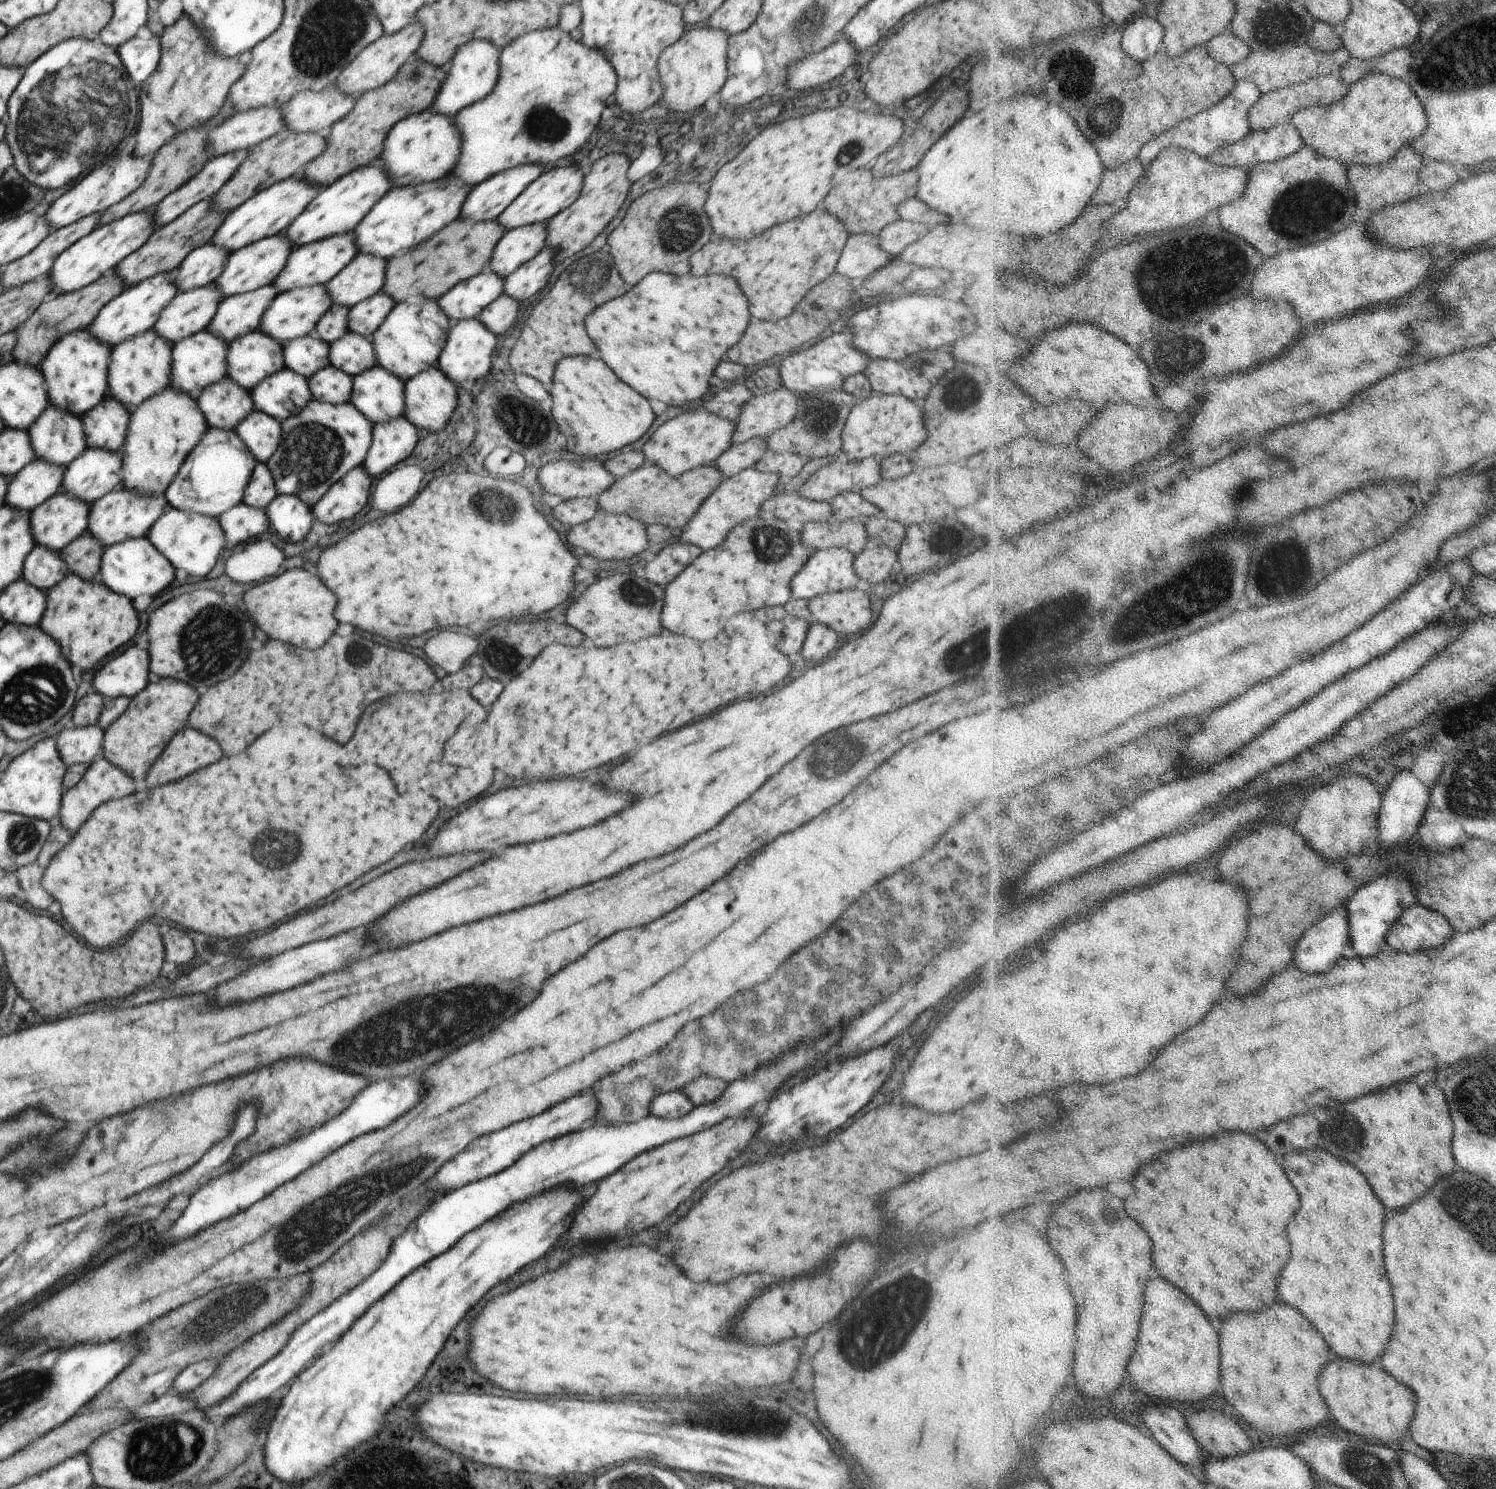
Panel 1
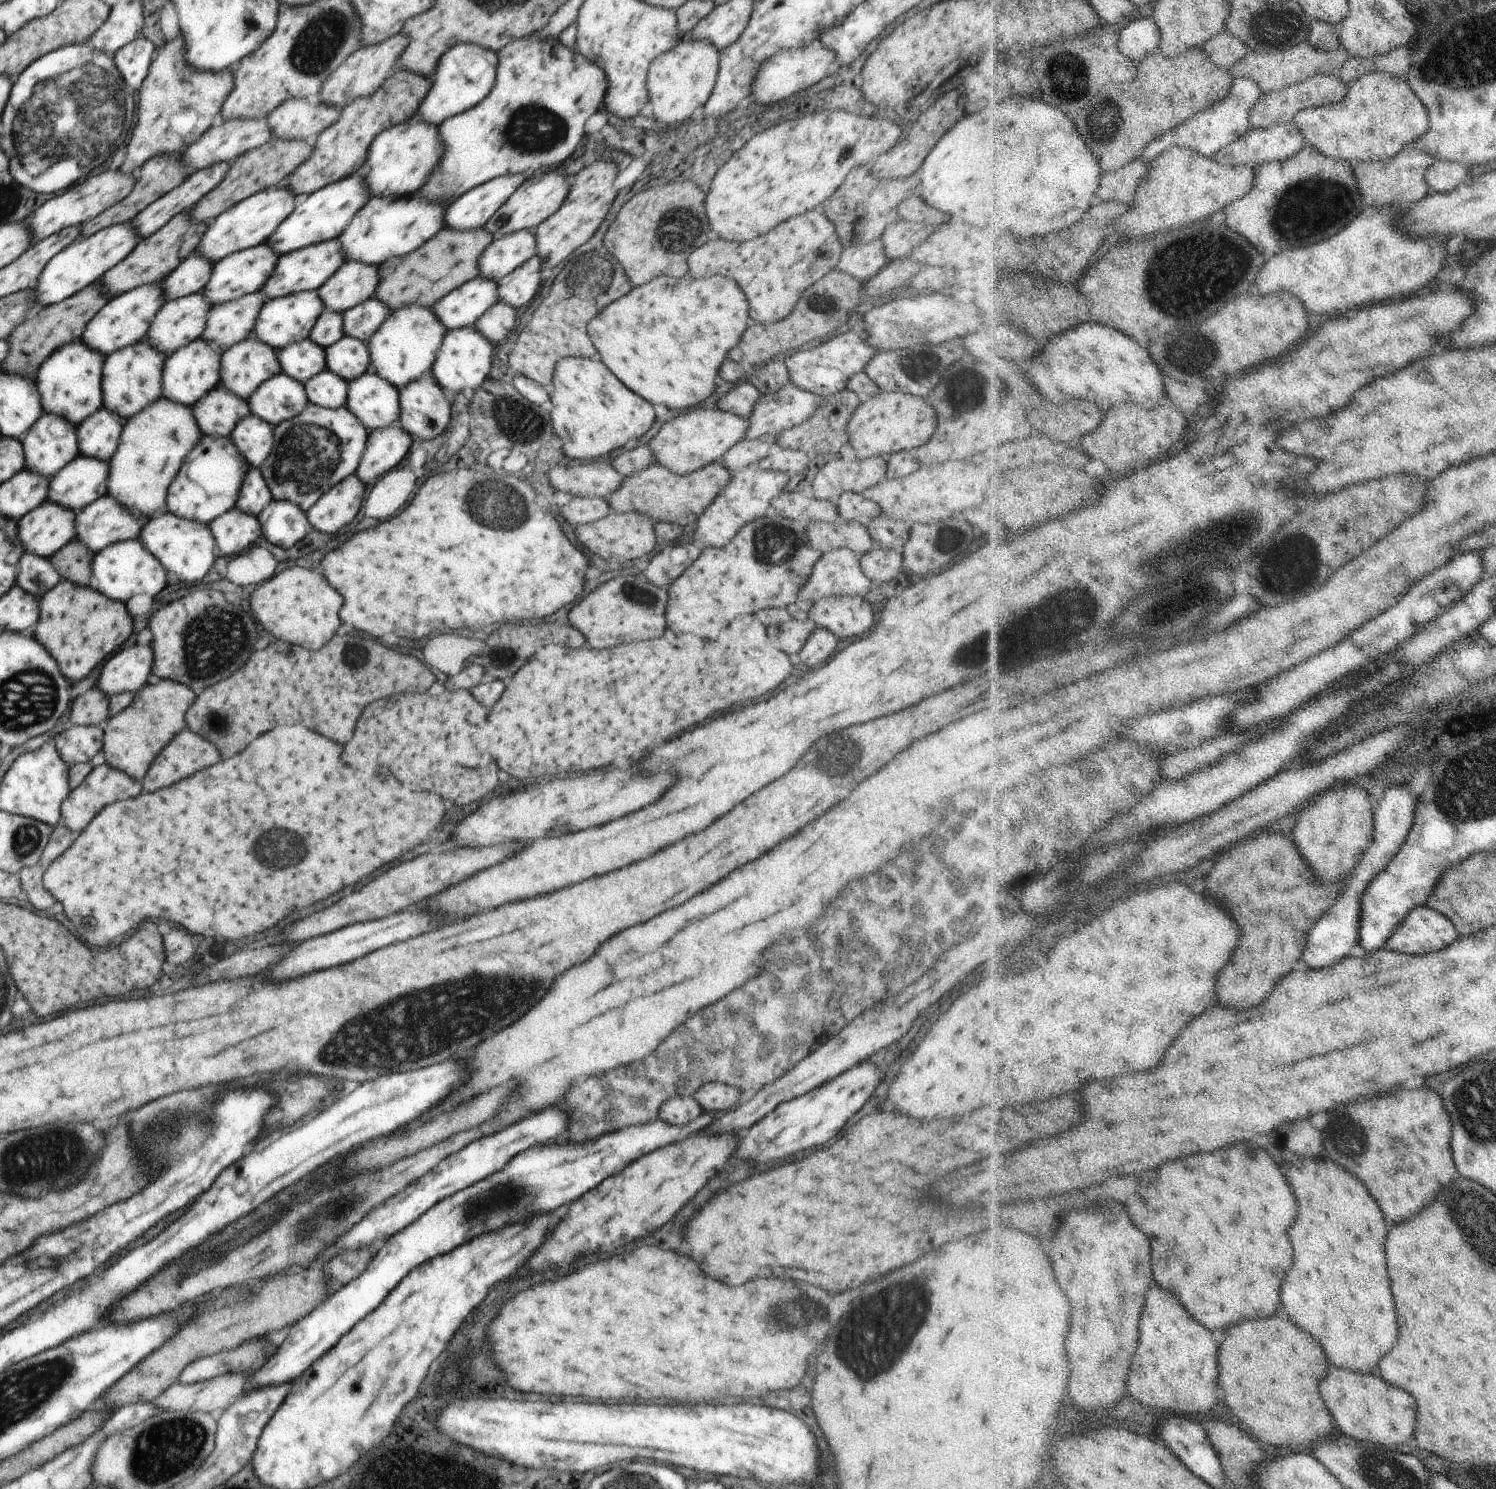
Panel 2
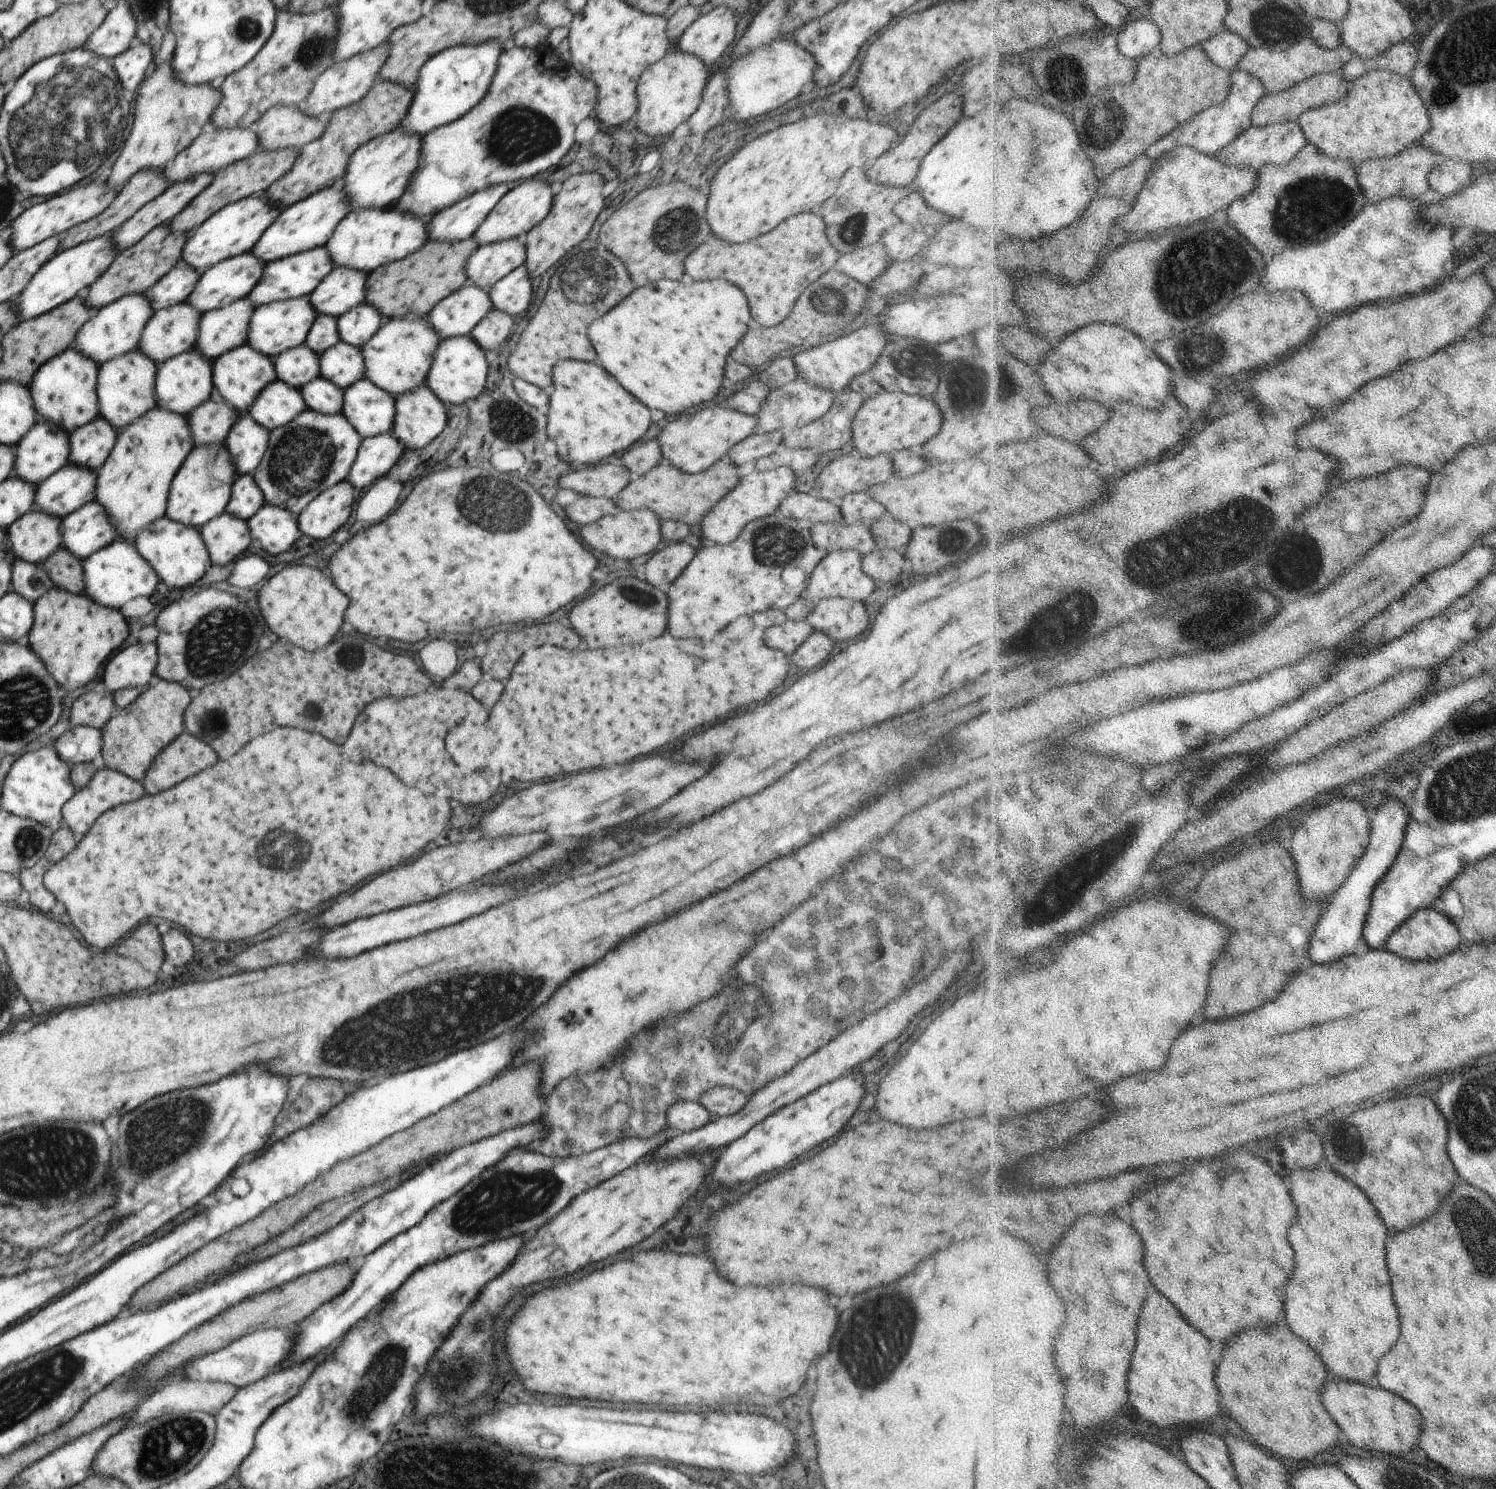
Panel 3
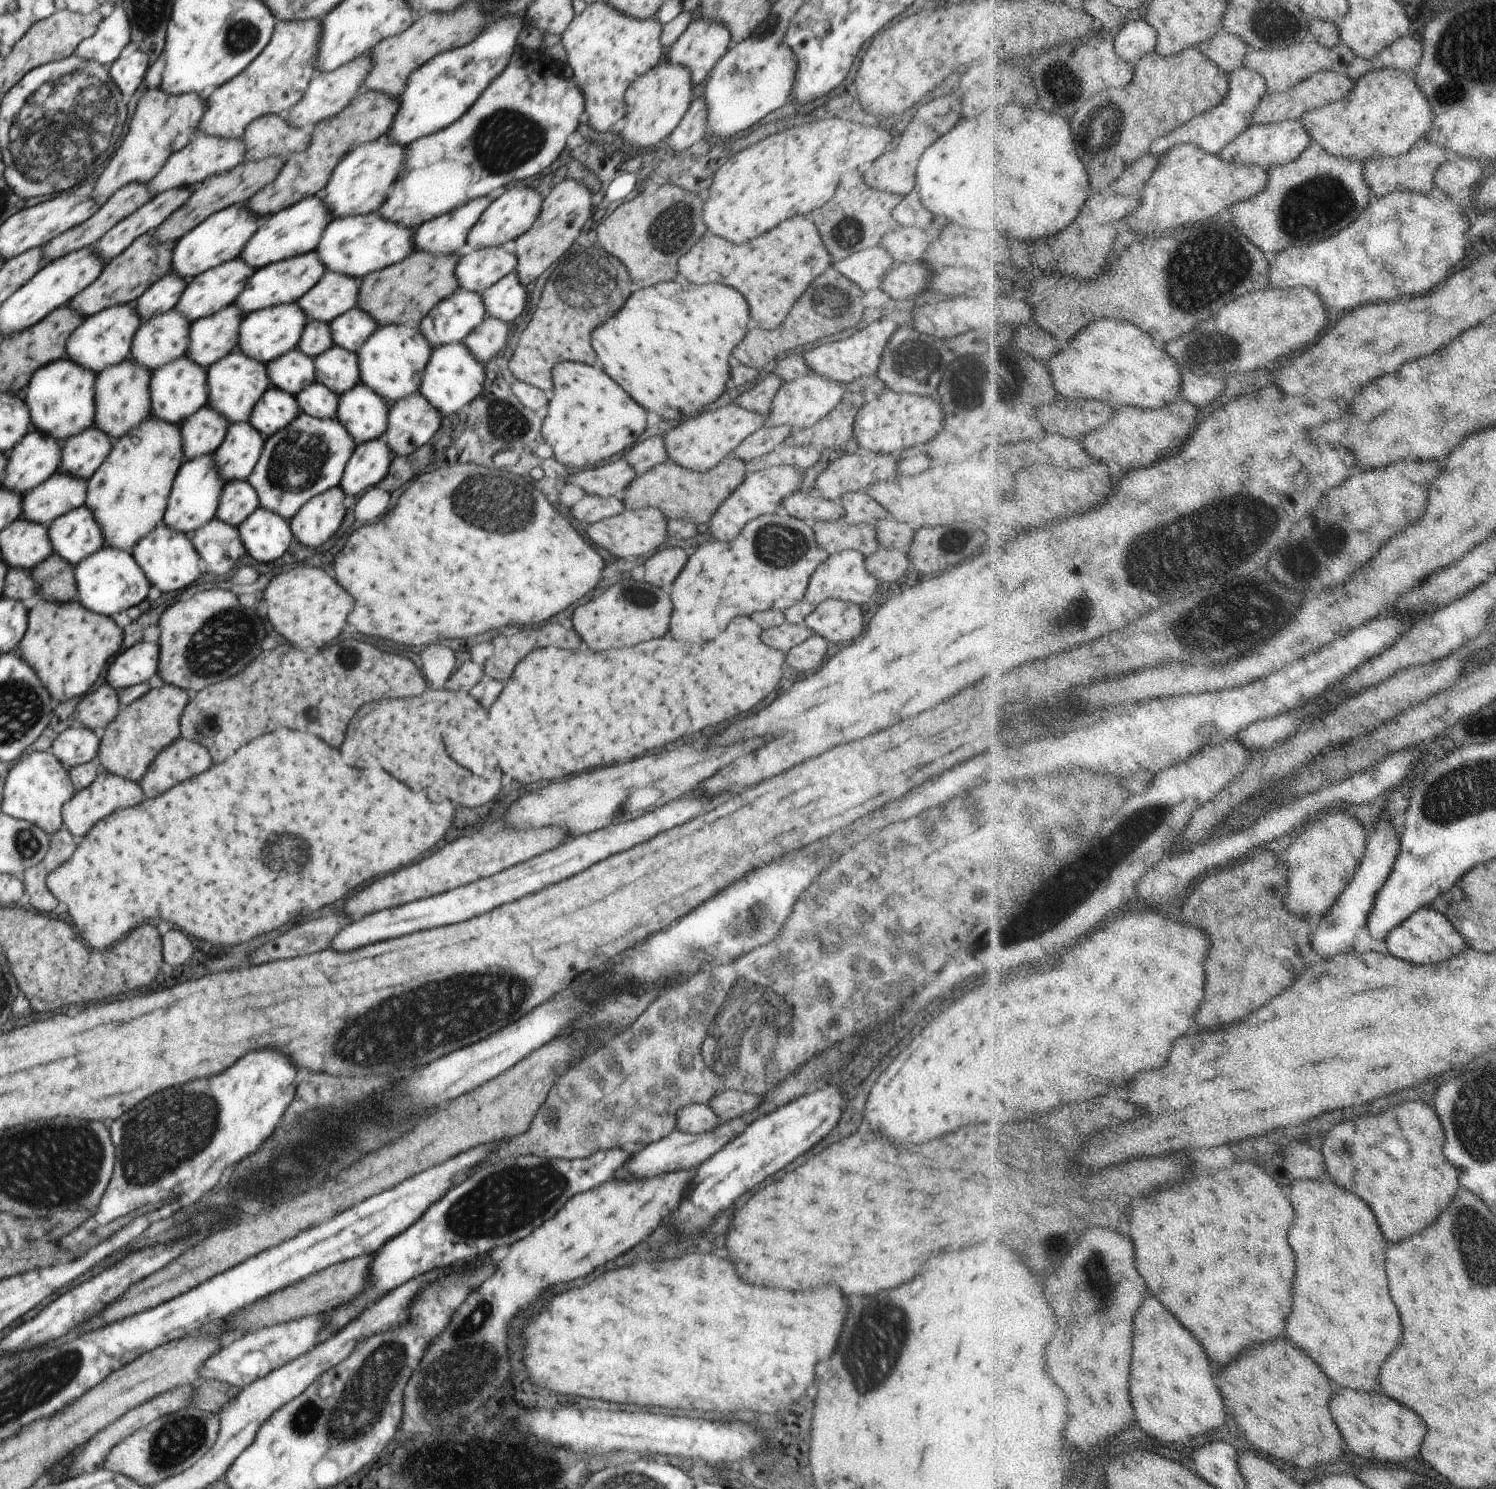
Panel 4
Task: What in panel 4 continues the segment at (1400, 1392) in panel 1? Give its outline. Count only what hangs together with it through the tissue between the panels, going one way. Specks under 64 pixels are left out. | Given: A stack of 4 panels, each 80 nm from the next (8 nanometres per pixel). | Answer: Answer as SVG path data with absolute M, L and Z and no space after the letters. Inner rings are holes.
M1342 1386L1332 1394L1332 1412L1345 1436L1346 1447L1364 1458L1376 1458L1378 1463L1406 1463L1420 1454L1428 1434L1426 1420L1388 1394L1366 1394Z

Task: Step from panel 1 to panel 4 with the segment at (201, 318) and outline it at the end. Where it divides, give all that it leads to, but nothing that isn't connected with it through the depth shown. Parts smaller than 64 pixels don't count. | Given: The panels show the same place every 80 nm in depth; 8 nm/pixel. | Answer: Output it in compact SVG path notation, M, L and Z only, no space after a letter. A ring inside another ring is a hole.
M178 310L154 316L137 330L128 358L153 373L186 355L190 326Z

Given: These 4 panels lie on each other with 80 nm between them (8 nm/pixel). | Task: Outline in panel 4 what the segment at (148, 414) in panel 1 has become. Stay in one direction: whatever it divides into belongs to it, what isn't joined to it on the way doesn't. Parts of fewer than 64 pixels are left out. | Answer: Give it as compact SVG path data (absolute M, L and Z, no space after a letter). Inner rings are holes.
M156 416L114 440L107 460L87 480L84 504L93 510L106 544L132 551L133 546L163 520L173 482L184 460L179 426Z

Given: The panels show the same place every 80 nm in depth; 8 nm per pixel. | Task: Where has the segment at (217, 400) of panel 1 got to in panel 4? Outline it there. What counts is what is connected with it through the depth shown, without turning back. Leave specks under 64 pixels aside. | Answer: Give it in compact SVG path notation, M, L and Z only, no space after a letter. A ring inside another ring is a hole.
M208 405L202 406L179 426L184 459L213 454L224 441L230 426L222 414Z

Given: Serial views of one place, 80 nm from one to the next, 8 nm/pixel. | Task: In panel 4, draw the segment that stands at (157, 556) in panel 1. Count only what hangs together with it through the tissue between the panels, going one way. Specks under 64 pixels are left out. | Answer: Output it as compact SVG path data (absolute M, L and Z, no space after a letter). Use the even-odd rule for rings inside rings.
M106 544L75 566L77 600L92 612L111 617L116 612L128 610L140 604L148 596L151 584L146 573L135 561L132 551L114 548Z

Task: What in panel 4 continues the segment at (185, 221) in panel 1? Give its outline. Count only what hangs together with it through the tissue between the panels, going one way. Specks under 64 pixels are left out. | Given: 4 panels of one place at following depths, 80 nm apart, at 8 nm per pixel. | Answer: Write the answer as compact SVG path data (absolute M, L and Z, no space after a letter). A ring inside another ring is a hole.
M152 233L140 236L124 252L104 265L100 276L82 292L76 294L67 303L68 308L76 310L80 316L86 318L106 308L131 303L132 300L142 296L152 284L171 273L172 250L176 246L176 242L162 242L160 244L154 240Z

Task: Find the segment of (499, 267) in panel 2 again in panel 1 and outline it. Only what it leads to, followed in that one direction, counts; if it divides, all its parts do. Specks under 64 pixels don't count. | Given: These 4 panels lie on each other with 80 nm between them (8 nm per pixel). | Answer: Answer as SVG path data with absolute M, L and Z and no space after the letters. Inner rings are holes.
M532 223L507 230L494 247L486 269L503 278L508 276L545 247L547 234L544 223Z

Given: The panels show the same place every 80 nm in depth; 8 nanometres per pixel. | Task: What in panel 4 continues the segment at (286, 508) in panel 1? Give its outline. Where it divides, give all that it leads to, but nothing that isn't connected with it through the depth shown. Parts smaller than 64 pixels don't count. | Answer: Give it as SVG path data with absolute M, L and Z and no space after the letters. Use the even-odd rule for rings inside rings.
M260 506L238 528L248 554L260 562L278 560L295 539L289 519Z

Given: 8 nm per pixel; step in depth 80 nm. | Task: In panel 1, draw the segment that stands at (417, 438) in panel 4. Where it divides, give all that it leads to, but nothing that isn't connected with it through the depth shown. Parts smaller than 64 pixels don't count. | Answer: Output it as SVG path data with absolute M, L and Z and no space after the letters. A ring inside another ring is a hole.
M438 366L413 376L405 381L405 412L404 416L424 432L442 430L455 411L460 388L451 381Z

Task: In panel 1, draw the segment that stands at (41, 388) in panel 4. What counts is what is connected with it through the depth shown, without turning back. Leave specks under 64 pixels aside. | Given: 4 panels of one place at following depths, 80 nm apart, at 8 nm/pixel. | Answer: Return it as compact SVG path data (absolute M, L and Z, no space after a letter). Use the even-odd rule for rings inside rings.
M89 329L74 331L59 338L43 361L38 364L42 371L50 404L68 409L76 416L83 416L108 396L108 367L111 346L98 340Z

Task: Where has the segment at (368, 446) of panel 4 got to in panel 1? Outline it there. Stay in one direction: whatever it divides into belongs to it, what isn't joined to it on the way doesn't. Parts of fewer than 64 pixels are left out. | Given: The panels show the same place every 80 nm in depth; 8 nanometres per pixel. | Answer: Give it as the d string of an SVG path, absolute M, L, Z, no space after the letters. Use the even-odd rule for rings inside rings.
M404 414L373 425L373 435L365 461L365 471L373 478L382 476L392 466L408 458L416 448L422 432Z

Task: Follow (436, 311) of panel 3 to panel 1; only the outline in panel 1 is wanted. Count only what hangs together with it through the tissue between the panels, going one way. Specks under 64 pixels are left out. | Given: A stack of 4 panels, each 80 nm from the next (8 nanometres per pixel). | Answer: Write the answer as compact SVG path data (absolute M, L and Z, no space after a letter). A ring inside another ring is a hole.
M484 269L448 290L437 300L438 306L453 323L478 318L491 302L505 292L503 282L503 276Z

